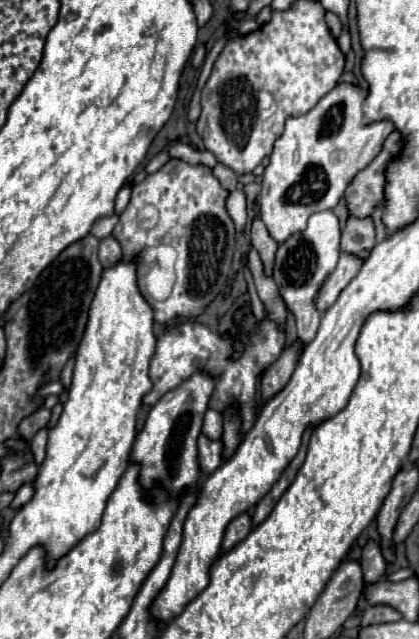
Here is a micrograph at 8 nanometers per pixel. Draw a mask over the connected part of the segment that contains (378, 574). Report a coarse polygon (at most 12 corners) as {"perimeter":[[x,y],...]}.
{"perimeter":[[371,539],[363,547],[361,567],[369,583],[385,577],[381,547]]}

